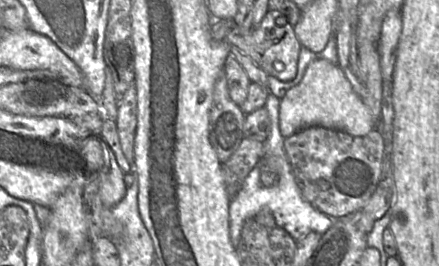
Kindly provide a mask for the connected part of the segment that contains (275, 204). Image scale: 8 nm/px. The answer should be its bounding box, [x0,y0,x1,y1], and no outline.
[229,93,335,248]

